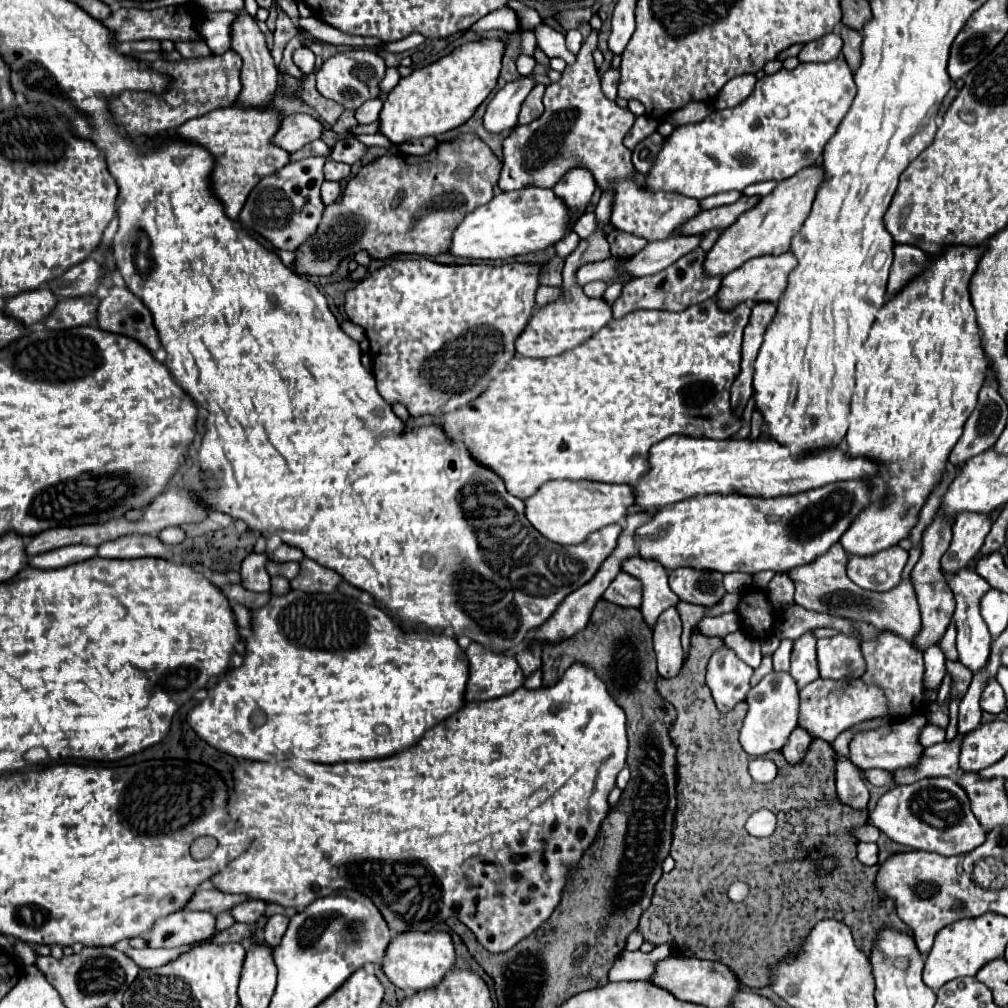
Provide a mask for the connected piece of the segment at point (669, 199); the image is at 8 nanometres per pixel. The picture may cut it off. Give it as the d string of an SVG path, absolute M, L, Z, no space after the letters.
M592 30L576 54L576 62L566 66L562 78L546 88L542 98L546 108L544 114L526 126L516 126L504 140L498 186L506 192L526 186L554 188L554 184L570 168L586 168L602 192L614 192L610 224L616 230L642 236L648 242L664 240L688 218L694 218L700 212L698 200L676 192L652 192L634 182L630 150L622 144L622 140L636 118L628 108L620 108L614 100L608 100L602 94L600 76L592 58L594 48L596 32Z

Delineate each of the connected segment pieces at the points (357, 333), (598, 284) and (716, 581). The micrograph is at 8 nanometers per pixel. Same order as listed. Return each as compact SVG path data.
M346 319L341 324L342 329L348 336L350 336L352 339L356 340L357 342L360 342L364 338L366 338L366 333L364 335L364 329L353 322L350 322L350 320Z
M596 280L596 282L588 282L586 286L584 286L584 294L586 296L590 296L590 298L602 298L602 294L604 294L604 290L606 290L606 282L602 282L602 280Z
M672 570L668 580L670 590L688 604L710 608L726 596L722 574L712 574L710 570Z

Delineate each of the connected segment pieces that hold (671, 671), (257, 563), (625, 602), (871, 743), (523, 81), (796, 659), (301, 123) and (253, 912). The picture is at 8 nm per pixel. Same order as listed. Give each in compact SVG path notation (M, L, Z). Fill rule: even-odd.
M676 608L664 610L654 628L654 650L658 656L658 672L664 678L676 676L684 662L684 653L680 646L682 622Z
M250 554L240 568L242 586L250 592L270 592L270 576L264 570L264 564L268 562L266 554Z
M620 572L608 590L604 592L604 600L624 606L624 608L640 608L642 604L642 582L630 574Z
M912 714L912 716L908 716L906 720L900 720L900 722L882 724L882 726L872 728L872 730L860 730L850 740L850 756L848 758L860 770L868 770L868 768L896 770L896 768L912 766L912 762L916 762L916 758L920 758L920 754L922 754L918 734L924 728L924 724L926 724L924 714Z
M534 74L520 76L518 80L506 84L496 92L496 96L488 102L484 114L484 128L488 132L512 130L518 124L520 106L534 88Z
M812 632L802 634L794 640L792 648L792 678L796 680L798 688L804 688L808 682L818 678L818 662L816 662L816 636Z
M294 114L294 116L286 116L284 122L280 122L280 128L274 134L272 144L286 152L296 152L302 146L318 140L322 132L324 132L324 126L312 116Z
M244 900L240 904L236 904L230 914L234 918L234 922L256 922L262 912L266 910L264 902L256 902L256 900Z

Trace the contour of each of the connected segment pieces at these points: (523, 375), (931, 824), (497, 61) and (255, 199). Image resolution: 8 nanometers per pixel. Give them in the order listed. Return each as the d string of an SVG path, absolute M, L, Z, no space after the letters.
M710 298L702 302L700 306L690 306L684 312L662 312L662 310L636 310L626 314L620 320L608 322L600 332L596 332L592 338L586 342L578 344L576 348L560 354L560 356L550 356L550 358L520 358L514 356L510 364L506 366L504 372L500 372L498 378L494 378L484 394L480 398L472 400L468 406L462 406L454 412L444 412L436 416L436 422L444 434L450 440L464 442L470 456L476 458L480 466L490 468L496 472L504 484L506 490L520 498L526 500L532 496L544 482L548 480L594 480L594 482L608 482L608 484L632 484L640 474L648 471L648 450L656 442L674 436L674 434L684 434L684 436L706 436L706 438L730 438L736 434L742 426L742 420L736 418L730 410L730 386L740 372L740 348L742 348L742 332L750 320L752 308L750 304L740 304L732 312L722 312L716 304L716 298Z
M924 778L920 782L914 782L912 786L894 786L878 800L874 812L870 812L870 824L876 826L880 832L884 832L890 840L902 846L910 846L914 850L938 852L942 856L958 856L958 854L972 852L986 840L986 830L972 814L968 796L950 778Z
M490 38L466 42L434 64L400 78L380 112L380 134L384 134L394 144L402 144L410 138L440 136L468 122L476 108L496 88L506 46L506 40Z
M314 156L300 162L288 162L282 170L262 178L246 198L244 208L238 214L240 228L262 236L272 246L282 250L296 250L306 236L316 230L322 218L324 204L320 202L320 186L324 182L322 164L326 158Z

